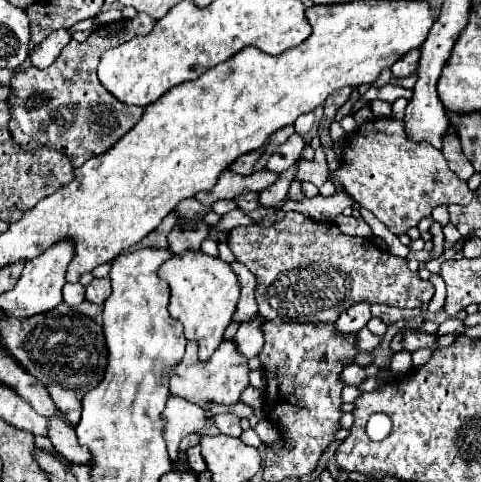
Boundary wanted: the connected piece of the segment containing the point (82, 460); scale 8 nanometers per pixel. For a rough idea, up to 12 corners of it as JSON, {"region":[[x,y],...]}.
{"region":[[59,416],[49,418],[49,440],[69,462],[89,466],[93,456]]}

